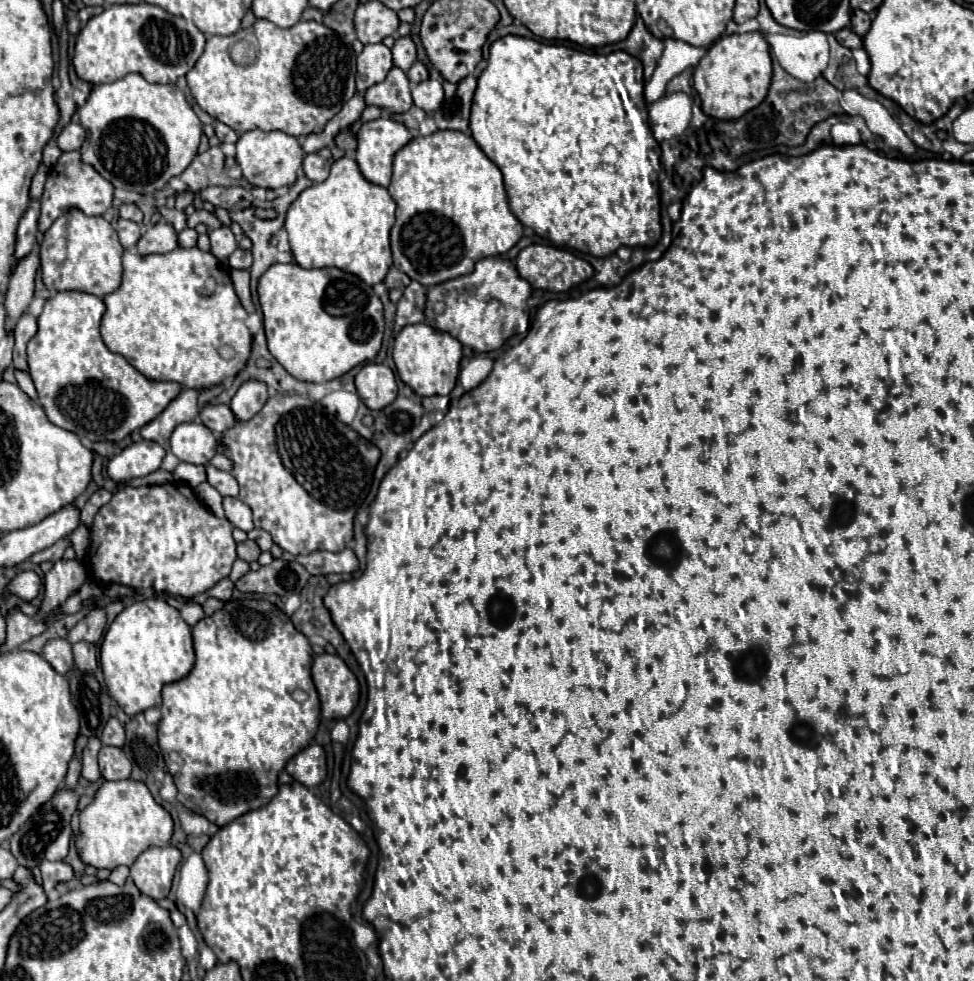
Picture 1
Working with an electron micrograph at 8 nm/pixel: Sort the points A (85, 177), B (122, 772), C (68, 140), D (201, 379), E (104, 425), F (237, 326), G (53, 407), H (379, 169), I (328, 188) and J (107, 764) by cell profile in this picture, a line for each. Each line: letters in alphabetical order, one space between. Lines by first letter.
A
B J
C
D F
E G
H
I

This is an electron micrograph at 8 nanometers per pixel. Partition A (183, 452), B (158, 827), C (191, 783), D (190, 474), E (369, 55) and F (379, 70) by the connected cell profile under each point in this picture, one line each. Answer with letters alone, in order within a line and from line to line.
A
B
C
D
E F

